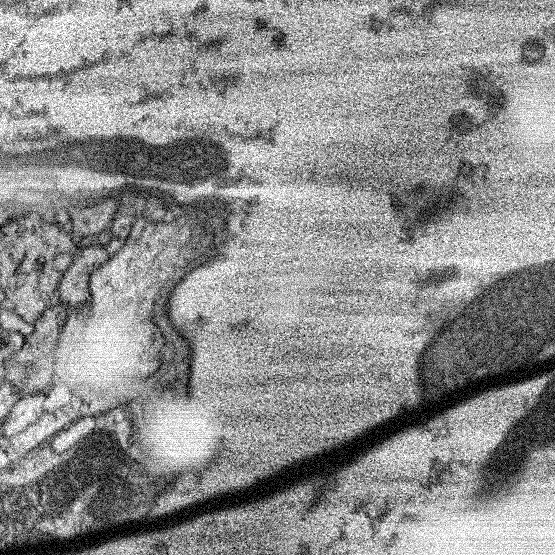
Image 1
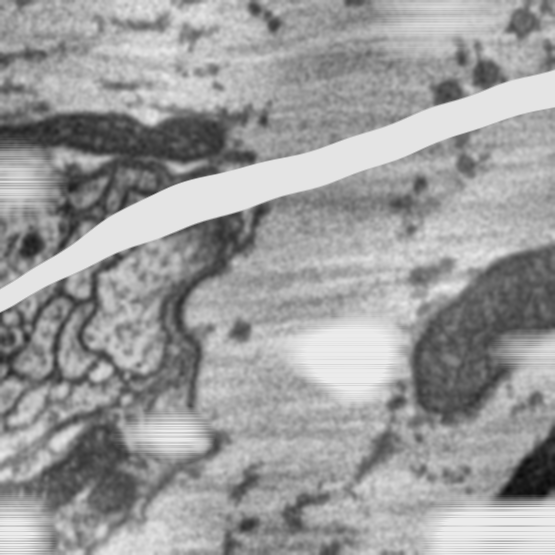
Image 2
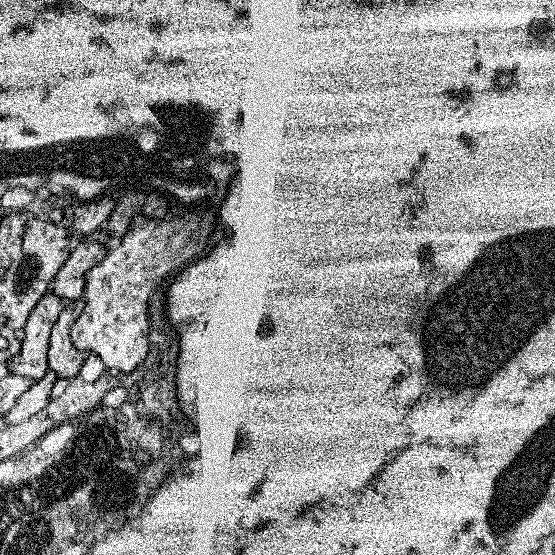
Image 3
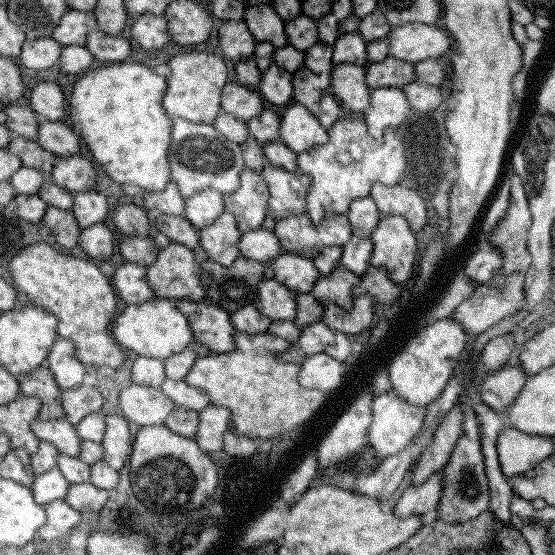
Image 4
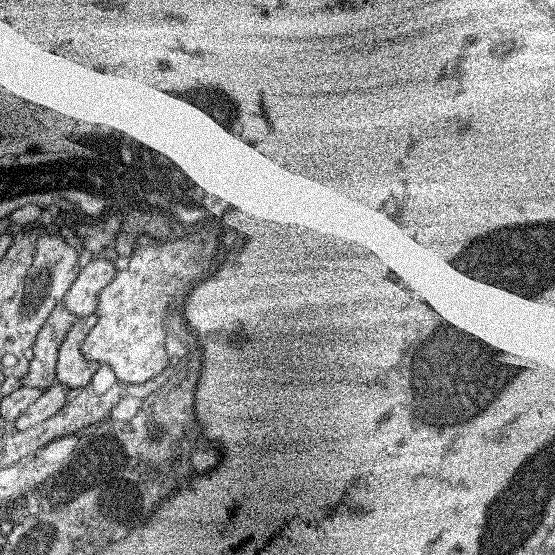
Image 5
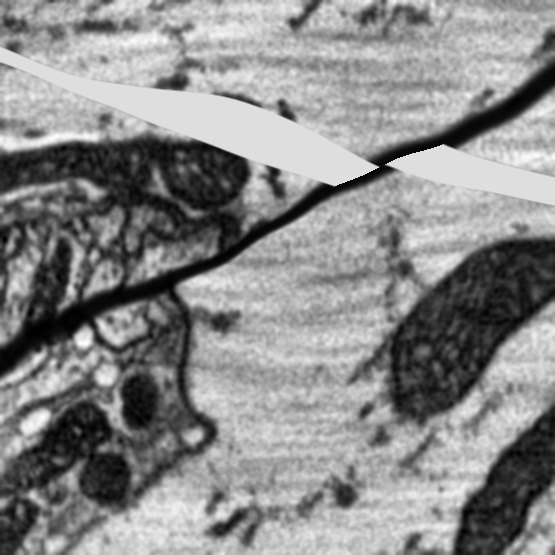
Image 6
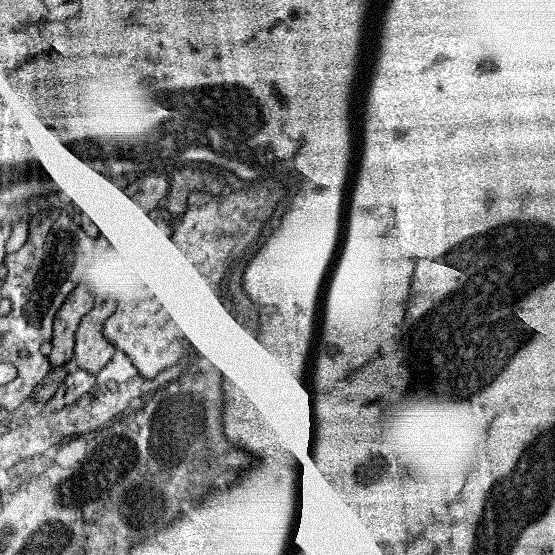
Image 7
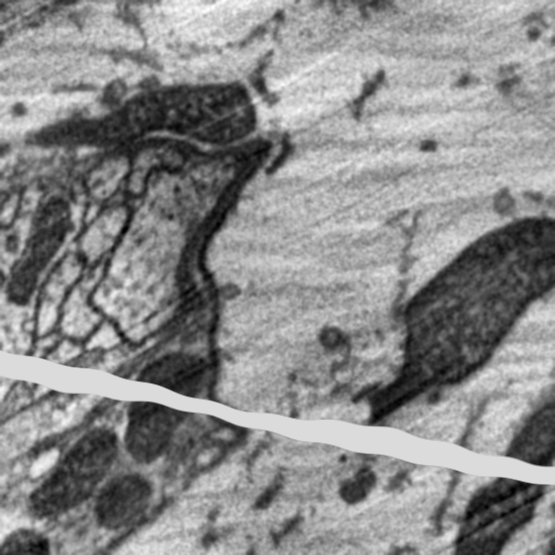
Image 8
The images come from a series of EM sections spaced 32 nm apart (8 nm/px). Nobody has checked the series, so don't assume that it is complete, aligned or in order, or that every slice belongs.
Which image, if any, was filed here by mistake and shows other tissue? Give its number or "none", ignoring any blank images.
4

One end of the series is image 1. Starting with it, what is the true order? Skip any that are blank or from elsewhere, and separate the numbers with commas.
1, 2, 3, 5, 6, 7, 8

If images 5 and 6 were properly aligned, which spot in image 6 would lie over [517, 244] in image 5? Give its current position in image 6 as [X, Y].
[512, 260]

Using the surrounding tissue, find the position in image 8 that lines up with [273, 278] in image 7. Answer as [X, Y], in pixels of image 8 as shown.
[228, 255]

